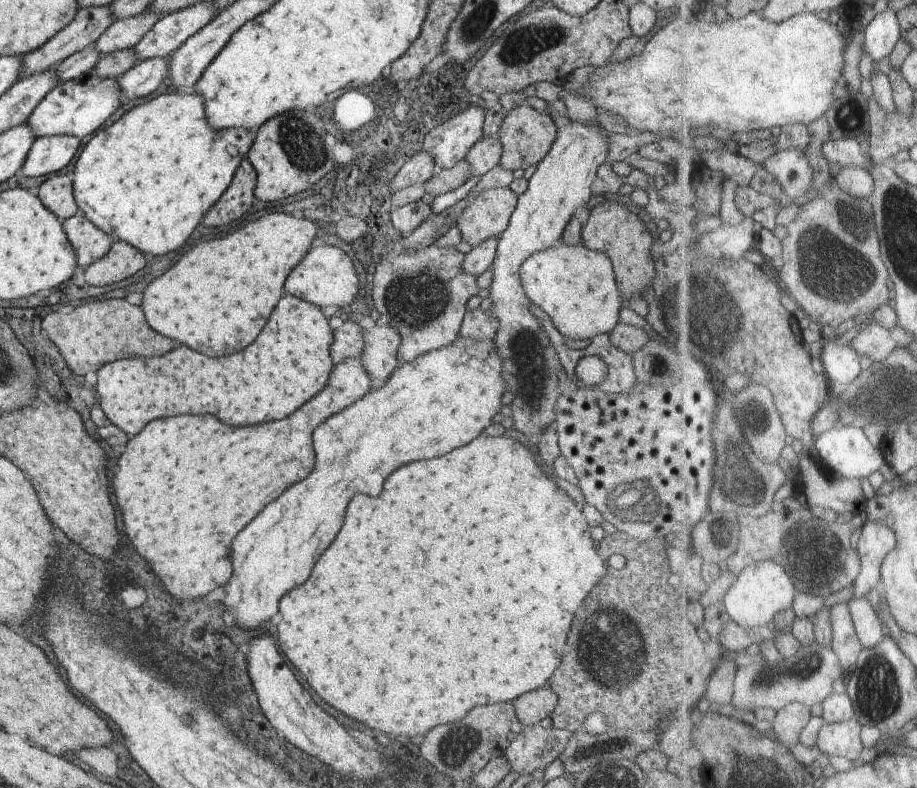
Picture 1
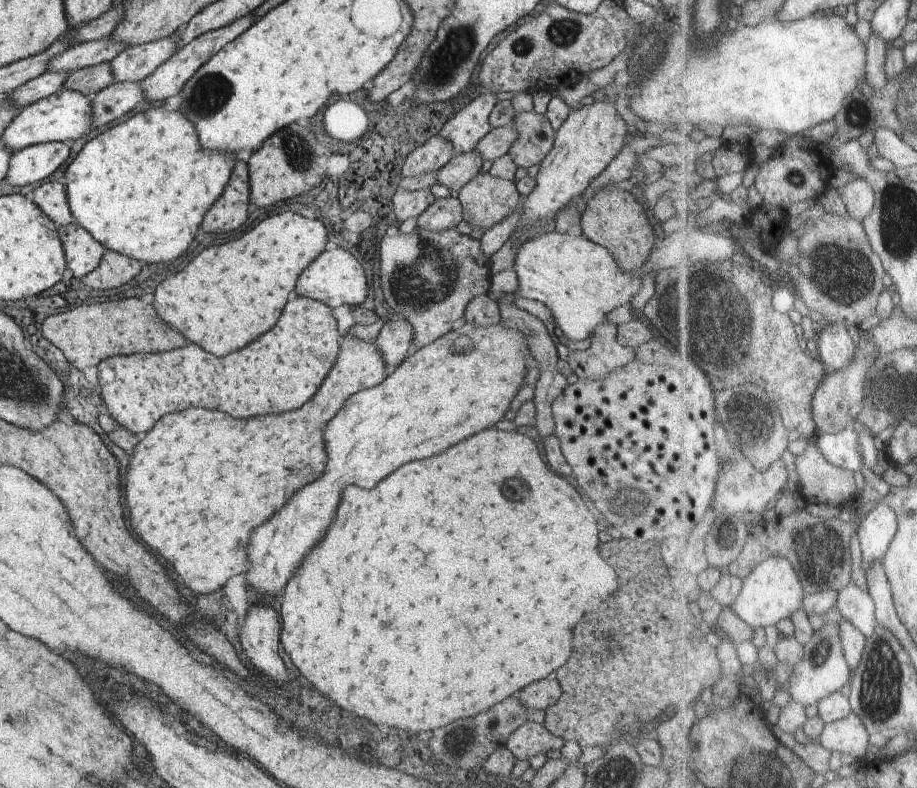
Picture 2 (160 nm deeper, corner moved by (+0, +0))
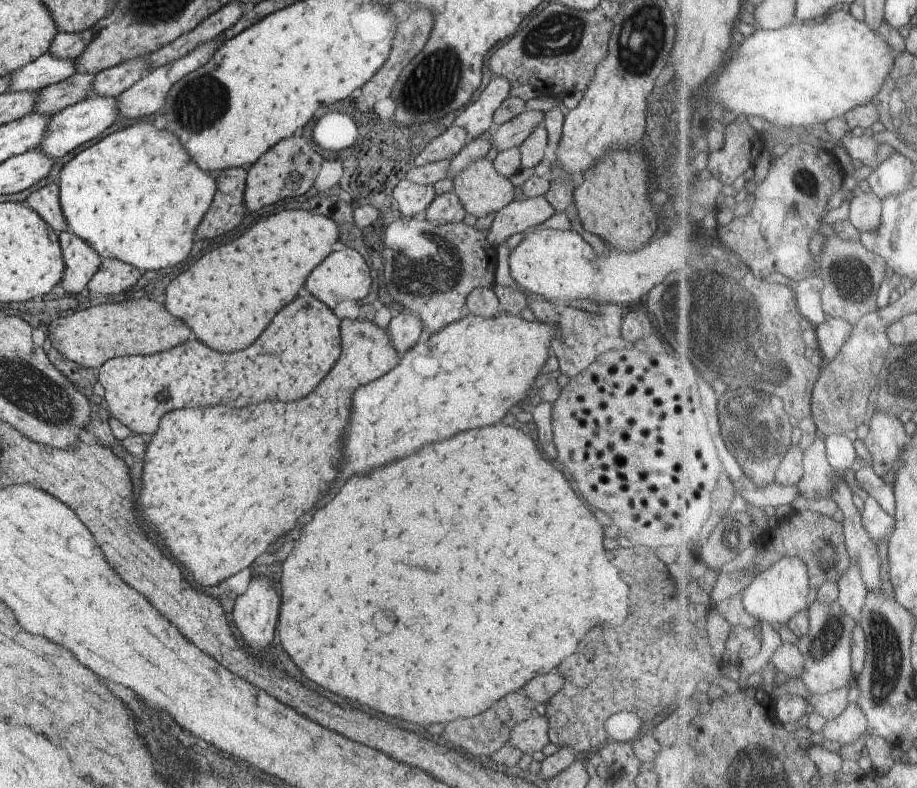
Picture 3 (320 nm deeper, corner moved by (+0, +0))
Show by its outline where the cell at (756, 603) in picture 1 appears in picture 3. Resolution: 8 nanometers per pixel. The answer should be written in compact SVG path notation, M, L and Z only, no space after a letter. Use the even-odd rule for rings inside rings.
M785 557L775 563L773 568L763 572L761 576L753 581L743 592L744 605L747 610L760 618L769 622L786 623L801 610L808 610L809 598L811 598L811 573L810 566L801 557Z

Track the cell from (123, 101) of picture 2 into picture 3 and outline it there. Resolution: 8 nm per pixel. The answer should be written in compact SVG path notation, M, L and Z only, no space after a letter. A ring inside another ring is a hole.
M87 96L79 102L73 102L73 104L66 106L63 110L51 114L43 138L35 149L41 154L47 155L47 158L52 161L58 160L61 156L69 154L71 150L75 150L77 146L83 146L89 140L99 138L103 134L103 130L109 128L117 118L119 116L114 98Z

